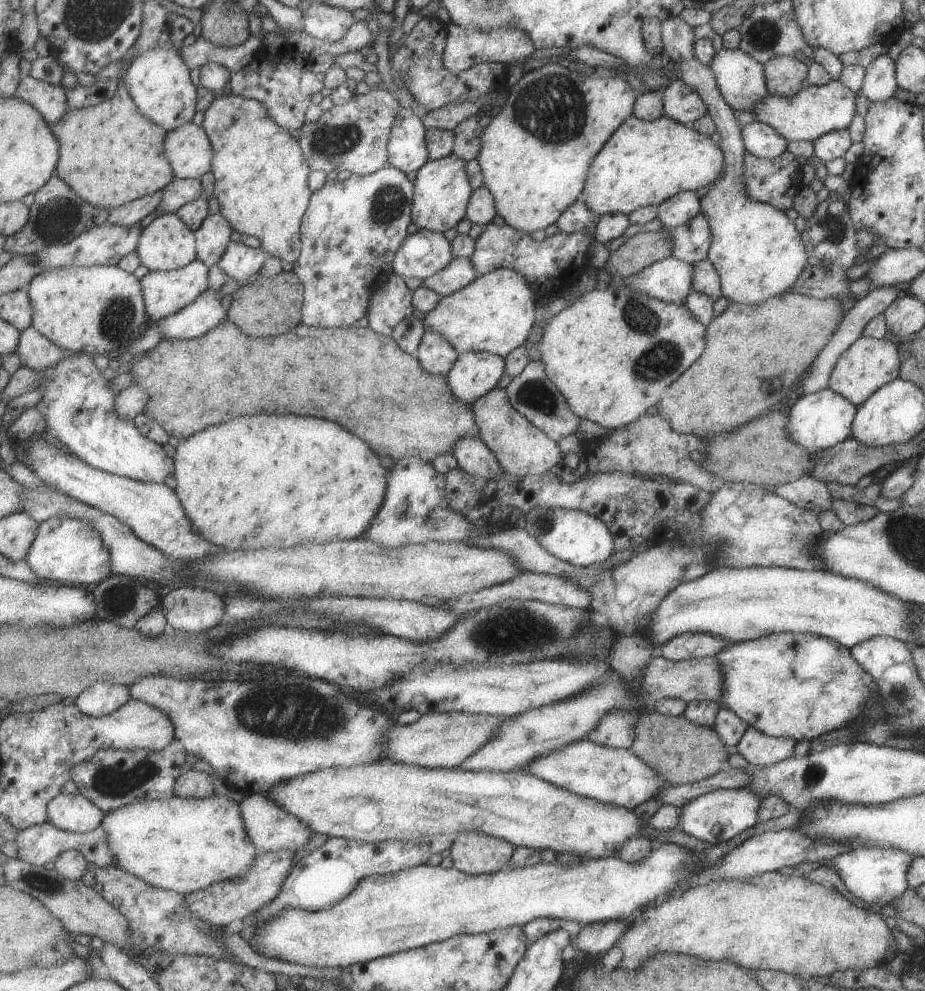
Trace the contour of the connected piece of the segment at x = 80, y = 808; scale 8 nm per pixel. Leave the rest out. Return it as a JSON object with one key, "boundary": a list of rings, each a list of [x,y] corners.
{"boundary":[[[79,792],[57,796],[48,805],[48,816],[59,829],[85,834],[102,826],[106,813]]]}

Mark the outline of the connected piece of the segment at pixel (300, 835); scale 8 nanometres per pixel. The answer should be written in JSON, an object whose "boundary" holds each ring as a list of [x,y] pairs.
{"boundary":[[[248,792],[244,794],[241,804],[241,814],[243,814],[243,822],[245,822],[245,830],[249,834],[249,840],[259,848],[259,850],[274,852],[275,850],[301,850],[305,844],[313,838],[313,828],[303,822],[301,818],[293,816],[291,812],[287,812],[283,806],[279,806],[275,800],[271,800],[269,796],[262,793]]]}

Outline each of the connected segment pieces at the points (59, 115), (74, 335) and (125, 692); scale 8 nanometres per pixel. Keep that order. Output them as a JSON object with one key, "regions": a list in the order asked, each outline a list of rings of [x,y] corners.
{"regions":[[[[29,76],[22,77],[14,96],[37,108],[50,126],[60,122],[70,109],[63,86],[48,84]]],[[[95,265],[51,268],[40,273],[29,285],[33,306],[32,327],[47,336],[57,346],[73,353],[102,354],[120,359],[133,340],[139,340],[151,322],[145,304],[141,282],[135,274],[118,265]]],[[[101,681],[85,690],[79,698],[75,699],[74,705],[84,714],[103,717],[116,712],[132,699],[129,686],[118,686]]]]}

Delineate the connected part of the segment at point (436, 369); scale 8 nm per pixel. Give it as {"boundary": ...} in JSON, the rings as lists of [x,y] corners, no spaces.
{"boundary":[[[427,330],[419,348],[419,362],[431,374],[447,375],[456,363],[457,352],[453,346],[441,338],[441,334]]]}

